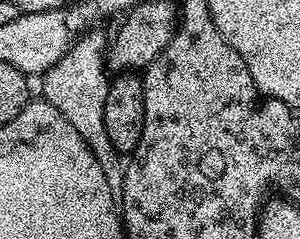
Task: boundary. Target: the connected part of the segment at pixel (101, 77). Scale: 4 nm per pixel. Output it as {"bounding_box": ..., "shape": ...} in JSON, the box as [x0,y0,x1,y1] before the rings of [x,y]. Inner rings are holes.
{"bounding_box":[41,29,126,205],"shape":[[[95,29],[83,34],[62,59],[41,76],[41,96],[43,100],[58,108],[59,113],[67,119],[74,131],[81,135],[83,141],[94,152],[94,157],[98,160],[99,167],[102,168],[106,183],[109,184],[110,193],[117,205],[120,205],[125,185],[124,170],[126,167],[121,154],[113,147],[109,135],[105,133],[105,119],[102,117],[111,82],[106,68],[108,37],[101,31]]]}

